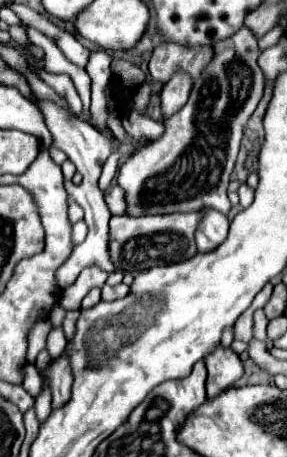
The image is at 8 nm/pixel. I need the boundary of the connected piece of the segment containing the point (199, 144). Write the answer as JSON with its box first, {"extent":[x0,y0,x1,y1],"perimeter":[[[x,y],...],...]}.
{"extent":[118,28,264,216],"perimeter":[[[240,28],[236,34],[232,34],[230,38],[226,40],[220,40],[214,44],[216,46],[216,62],[212,62],[212,66],[208,66],[208,70],[204,70],[204,74],[200,76],[200,80],[194,82],[192,86],[192,92],[190,92],[190,98],[188,102],[184,104],[184,108],[180,112],[176,112],[176,116],[172,116],[170,120],[166,120],[166,132],[158,138],[158,140],[152,140],[150,144],[138,148],[136,154],[132,154],[120,168],[118,172],[118,184],[124,188],[126,192],[126,198],[128,198],[128,212],[130,216],[140,216],[140,214],[172,214],[172,212],[194,212],[198,210],[200,206],[212,206],[216,208],[218,212],[222,214],[228,214],[230,212],[230,200],[226,196],[226,188],[228,188],[228,178],[230,178],[230,172],[234,168],[234,162],[236,162],[236,156],[238,156],[238,148],[240,148],[240,140],[242,140],[242,128],[246,124],[246,120],[252,116],[252,112],[256,110],[260,98],[262,98],[262,88],[264,88],[264,76],[260,74],[260,68],[256,64],[258,60],[258,44],[256,44],[256,36],[250,28]]]}

